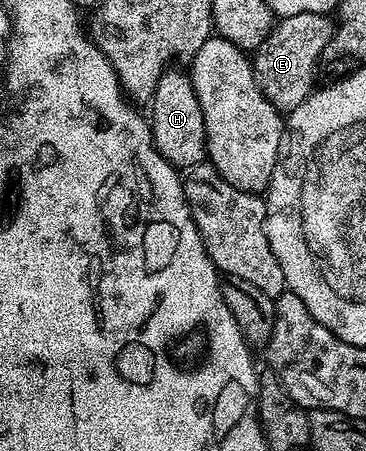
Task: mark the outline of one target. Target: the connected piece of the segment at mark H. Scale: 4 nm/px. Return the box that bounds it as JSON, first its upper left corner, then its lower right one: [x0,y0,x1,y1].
[149,67,207,171]

